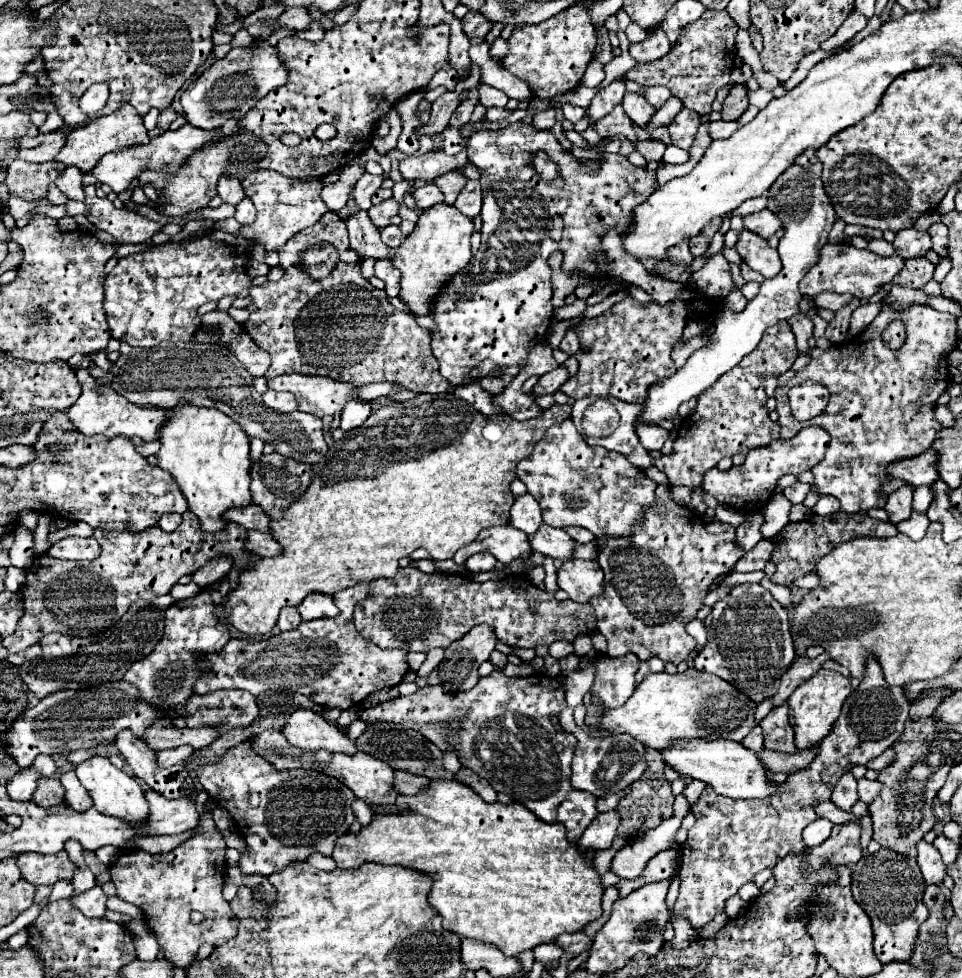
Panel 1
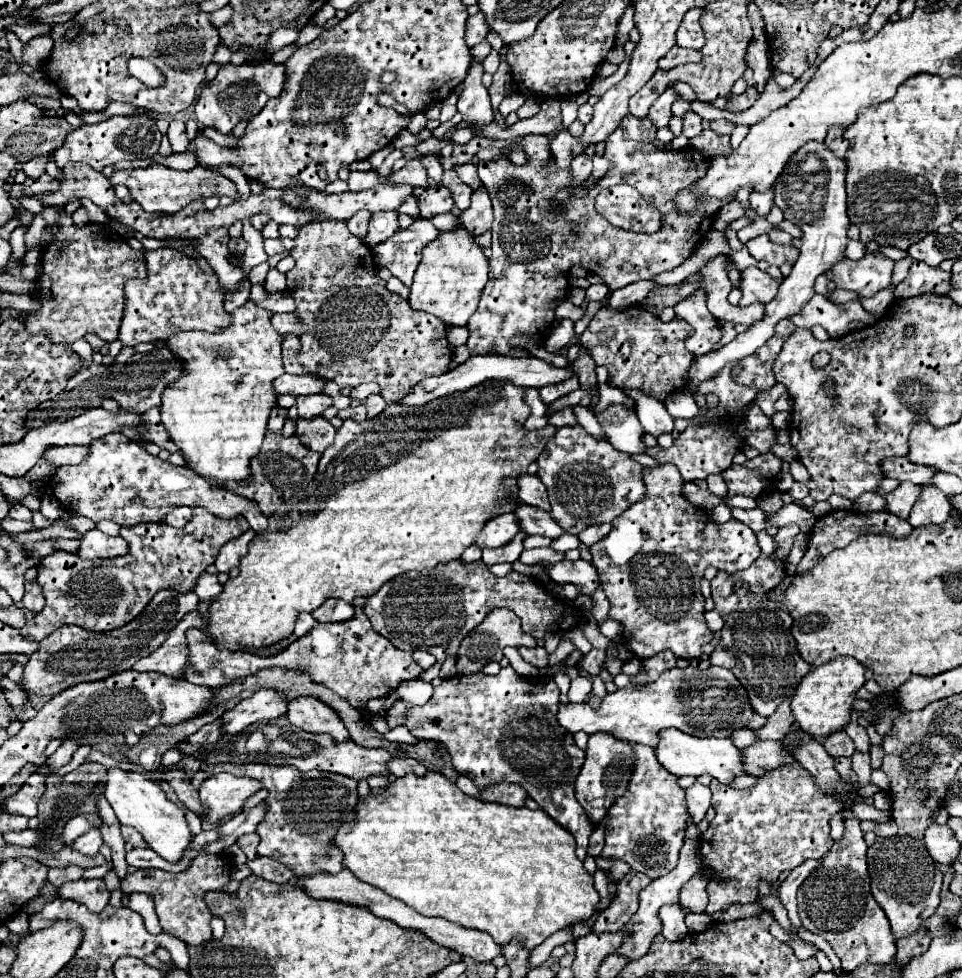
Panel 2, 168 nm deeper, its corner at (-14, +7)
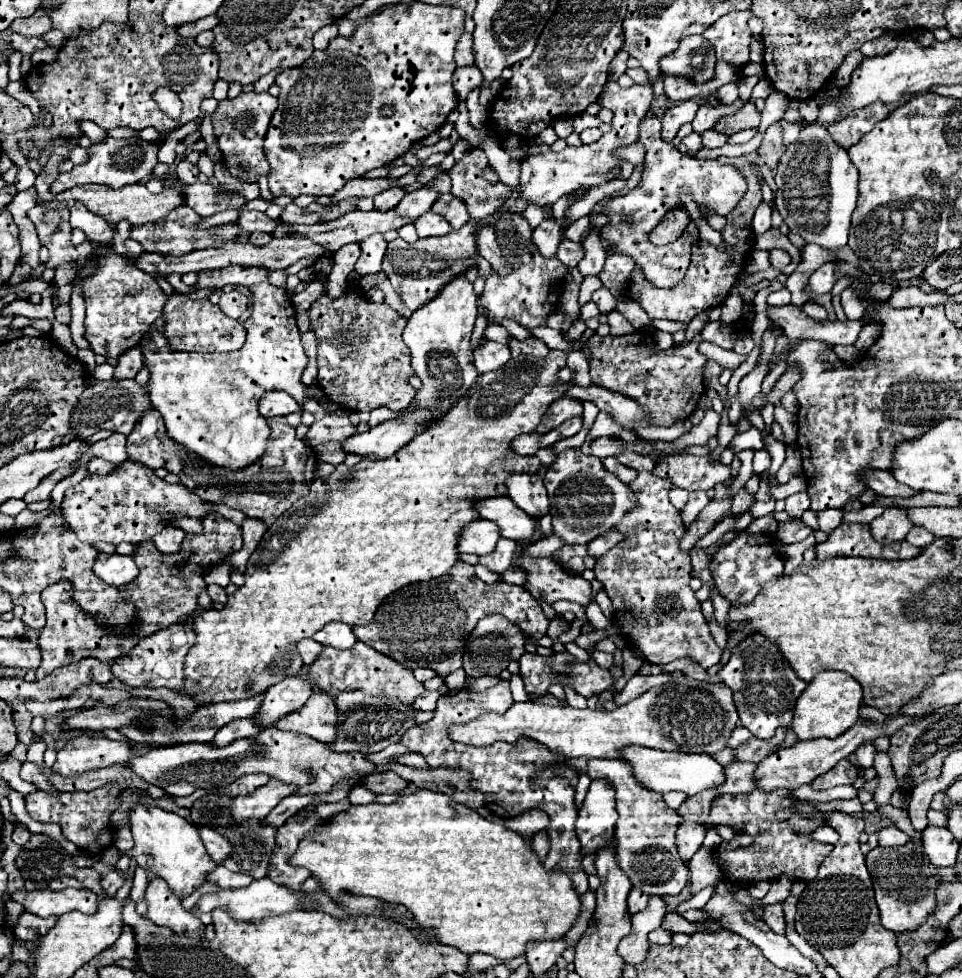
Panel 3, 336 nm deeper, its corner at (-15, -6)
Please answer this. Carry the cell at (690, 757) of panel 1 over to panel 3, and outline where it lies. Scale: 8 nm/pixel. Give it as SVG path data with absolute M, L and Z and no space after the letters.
M625 746L619 752L619 758L629 762L633 768L633 778L647 790L657 794L665 794L669 790L683 792L687 796L695 796L703 790L715 788L723 782L723 768L707 754L683 754L683 752L663 752L651 750L643 746Z

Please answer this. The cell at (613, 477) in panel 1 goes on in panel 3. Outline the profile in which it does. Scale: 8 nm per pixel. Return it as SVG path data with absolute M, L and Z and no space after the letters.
M569 448L569 450L565 450L565 452L561 452L559 456L557 456L557 462L555 462L555 466L551 466L551 470L547 470L545 472L545 488L547 488L547 492L549 492L549 498L551 498L551 518L553 518L553 532L555 534L559 534L559 538L563 538L565 540L565 544L587 544L587 542L591 542L593 538L597 538L599 534L603 534L603 532L607 532L607 530L611 530L611 528L615 528L615 524L629 512L629 510L633 510L631 506L635 506L635 494L631 492L631 488L627 486L627 484L623 484L619 478L615 478L613 474L609 474L603 466L601 466L601 460L599 458L595 458L595 456L585 456L585 454L581 454L577 448Z

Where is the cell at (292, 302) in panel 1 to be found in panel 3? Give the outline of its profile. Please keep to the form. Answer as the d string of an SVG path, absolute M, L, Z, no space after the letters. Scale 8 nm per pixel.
M349 288L345 296L339 300L331 300L327 294L323 294L311 308L311 328L317 336L317 366L319 366L319 386L325 390L325 396L331 402L339 402L339 406L355 412L371 412L379 406L385 406L389 410L405 410L413 396L415 388L407 384L407 378L413 376L413 368L409 362L407 346L401 340L405 318L399 316L395 310L391 310L387 304L375 304L361 296L357 288Z

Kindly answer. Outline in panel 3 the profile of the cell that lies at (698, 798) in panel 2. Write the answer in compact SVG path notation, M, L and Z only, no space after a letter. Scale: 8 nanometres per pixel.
M691 822L681 824L681 828L675 832L675 840L677 840L675 844L683 862L689 862L693 858L703 838L705 838L705 826L693 826Z

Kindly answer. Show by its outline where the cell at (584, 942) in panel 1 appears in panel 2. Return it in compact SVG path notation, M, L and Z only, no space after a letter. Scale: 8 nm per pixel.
M630 871L618 881L618 891L616 897L612 899L610 907L604 909L596 923L592 925L592 933L604 933L604 931L620 931L630 917L638 909L638 893L650 883L650 879L644 873Z

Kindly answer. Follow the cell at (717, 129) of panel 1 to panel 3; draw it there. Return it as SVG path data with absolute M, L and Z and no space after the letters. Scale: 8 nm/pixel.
M715 130L703 132L701 138L703 138L703 148L719 148L719 146L725 146L725 142L727 142L727 136L723 136Z

